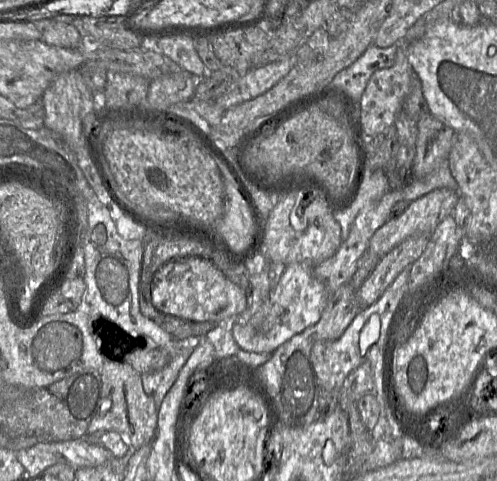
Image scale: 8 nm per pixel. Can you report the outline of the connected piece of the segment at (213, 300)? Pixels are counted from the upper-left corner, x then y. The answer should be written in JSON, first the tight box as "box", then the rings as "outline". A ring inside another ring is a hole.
{"box":[150,257,247,322],"outline":[[[200,257],[180,258],[163,264],[153,276],[150,297],[160,312],[197,322],[236,321],[247,309],[243,289],[212,262]]]}

